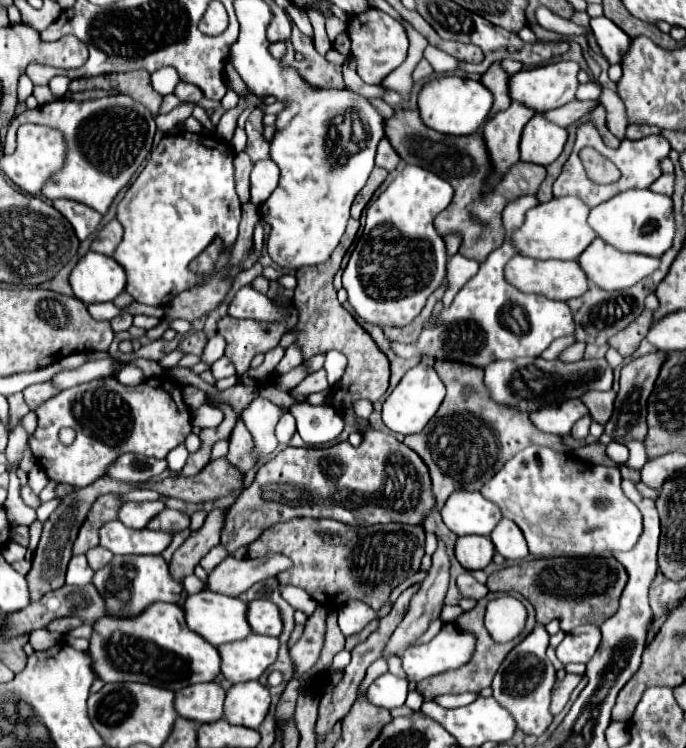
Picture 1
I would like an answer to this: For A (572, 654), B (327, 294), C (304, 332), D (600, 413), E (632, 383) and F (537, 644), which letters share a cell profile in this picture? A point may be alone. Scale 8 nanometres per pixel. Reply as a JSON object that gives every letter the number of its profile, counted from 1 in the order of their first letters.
{"A":1,"B":2,"C":2,"D":3,"E":4,"F":5}

